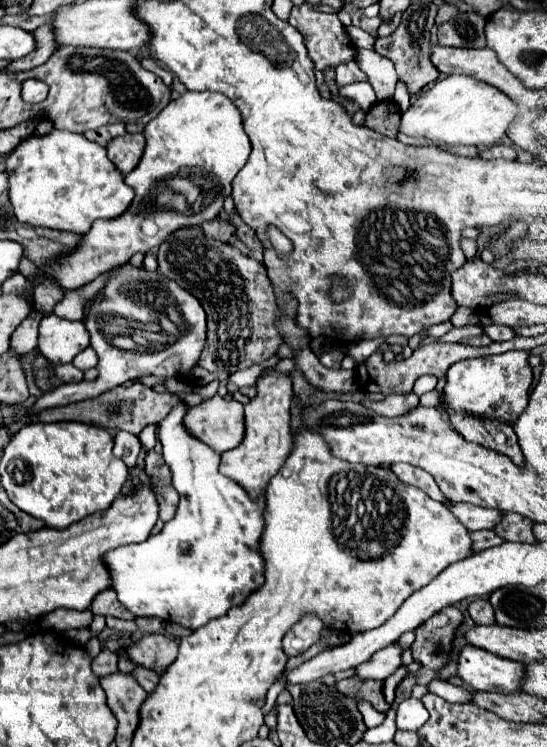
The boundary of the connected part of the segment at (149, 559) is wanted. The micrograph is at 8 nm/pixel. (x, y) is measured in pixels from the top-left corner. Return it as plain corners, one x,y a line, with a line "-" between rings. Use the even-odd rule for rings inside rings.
178,404
172,412
158,424
158,438
162,442
162,454
172,472
172,486
180,494
180,504
176,516
164,524
162,532
148,536
144,542
120,546
104,556
112,572
112,588
118,592
118,600
134,616
156,616
166,622
176,622
184,628
196,630
208,620
224,616
228,608
238,606
262,584
262,558
258,554
258,540
262,532
262,510
264,494
258,500
250,500
242,486
232,480
226,480
218,472
220,454
216,454
206,444
196,442
188,436
182,426
186,404

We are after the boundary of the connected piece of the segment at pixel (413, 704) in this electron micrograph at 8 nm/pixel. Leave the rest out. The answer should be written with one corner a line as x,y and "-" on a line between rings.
416,698
400,702
396,710
396,728
398,730
418,730
428,720
428,710

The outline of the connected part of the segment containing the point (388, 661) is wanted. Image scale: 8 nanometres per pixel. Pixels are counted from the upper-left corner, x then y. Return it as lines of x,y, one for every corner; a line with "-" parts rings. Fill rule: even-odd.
390,644
388,648
382,648
376,652
370,660
356,666
356,676
362,680
386,680
396,668
400,668
400,654
402,648
396,644

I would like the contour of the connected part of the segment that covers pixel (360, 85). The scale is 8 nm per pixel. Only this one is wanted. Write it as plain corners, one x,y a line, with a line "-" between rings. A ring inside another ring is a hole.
360,80
360,82
348,84
348,86
340,86
338,92
340,92
340,96
354,100
354,102
364,110
364,112
368,112
370,106
376,102
374,88
370,86
368,80

